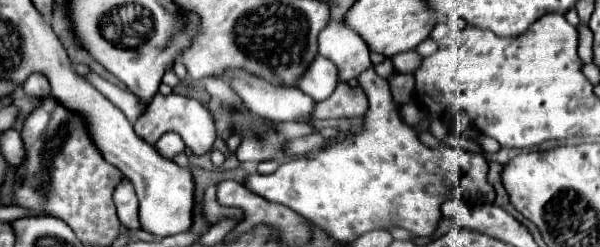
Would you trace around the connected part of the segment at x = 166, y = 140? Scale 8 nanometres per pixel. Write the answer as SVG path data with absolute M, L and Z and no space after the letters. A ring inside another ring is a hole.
M167 132L167 134L163 134L163 138L159 138L159 142L155 144L155 148L159 150L159 154L163 154L163 156L167 156L167 158L173 158L175 154L183 152L185 144L183 144L183 140L179 138L179 134Z

